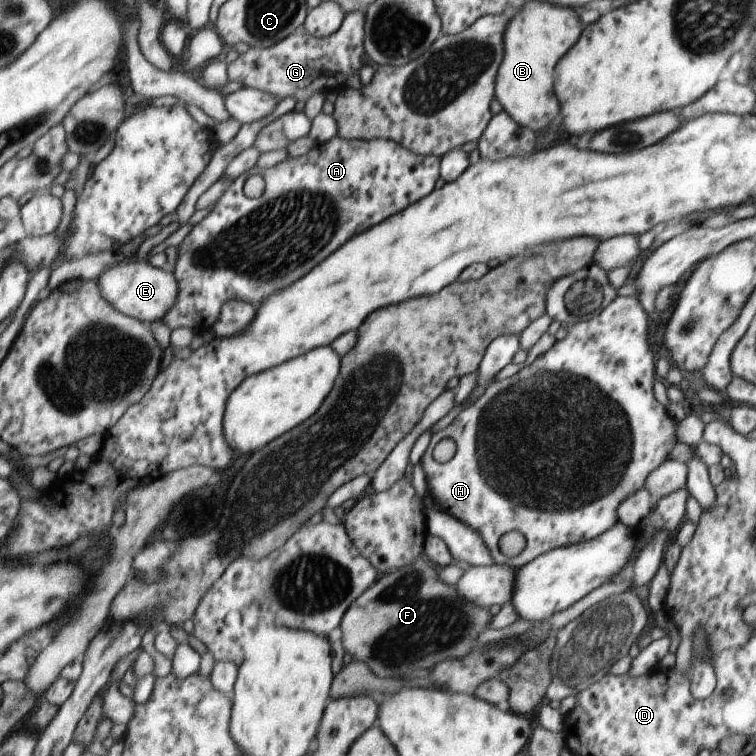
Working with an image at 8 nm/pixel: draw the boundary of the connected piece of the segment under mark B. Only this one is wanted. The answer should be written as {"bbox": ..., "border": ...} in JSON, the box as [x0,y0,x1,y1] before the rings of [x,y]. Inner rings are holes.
{"bbox":[497,2,582,132],"border":[[[526,2],[526,4],[515,13],[515,16],[506,26],[506,54],[501,62],[500,72],[497,73],[497,97],[502,110],[516,121],[534,132],[546,128],[558,114],[560,114],[560,102],[554,94],[554,78],[558,60],[578,42],[582,34],[582,24],[574,8],[552,6],[550,2]]]}

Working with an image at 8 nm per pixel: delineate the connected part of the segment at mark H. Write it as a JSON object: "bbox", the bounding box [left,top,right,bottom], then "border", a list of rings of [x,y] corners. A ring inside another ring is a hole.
{"bbox":[421,295,678,566],"border":[[[617,295],[614,300],[599,310],[596,316],[586,318],[570,325],[567,328],[567,335],[563,340],[554,343],[546,353],[548,356],[558,356],[558,352],[564,352],[562,356],[566,358],[586,358],[582,360],[582,368],[600,368],[600,370],[580,370],[580,372],[570,372],[570,370],[560,370],[560,372],[540,372],[530,380],[518,380],[516,384],[508,386],[509,379],[493,381],[486,392],[483,392],[471,405],[468,405],[454,420],[450,426],[444,430],[436,432],[431,436],[430,444],[423,454],[421,463],[426,473],[427,486],[432,492],[434,502],[440,506],[440,511],[447,515],[454,516],[476,530],[480,534],[486,548],[490,551],[494,562],[499,565],[521,566],[534,562],[541,554],[549,553],[551,550],[581,543],[582,541],[592,541],[593,538],[600,537],[606,530],[610,530],[617,524],[616,509],[618,505],[628,498],[630,494],[638,492],[644,487],[644,482],[649,478],[649,474],[660,464],[665,464],[668,452],[672,450],[678,440],[676,440],[676,424],[672,418],[666,416],[664,406],[654,398],[652,394],[652,384],[654,384],[654,352],[648,342],[648,316],[642,310],[641,301],[637,297],[625,297]],[[444,438],[451,438],[456,443],[456,452],[453,458],[445,463],[439,463],[432,457],[434,446]],[[516,530],[526,536],[526,548],[522,554],[514,558],[506,558],[498,550],[498,540],[502,534]]]}

